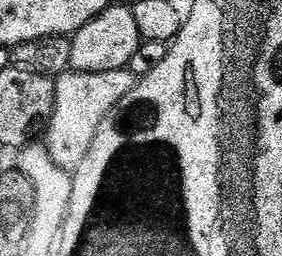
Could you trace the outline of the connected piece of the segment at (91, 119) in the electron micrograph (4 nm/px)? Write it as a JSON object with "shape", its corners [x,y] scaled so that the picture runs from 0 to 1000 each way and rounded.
{"shape":[[[238,273],[202,301],[195,434],[156,523],[156,559],[199,648],[252,680],[305,625],[305,598],[362,469],[404,422],[397,383],[401,281],[277,285]]]}

